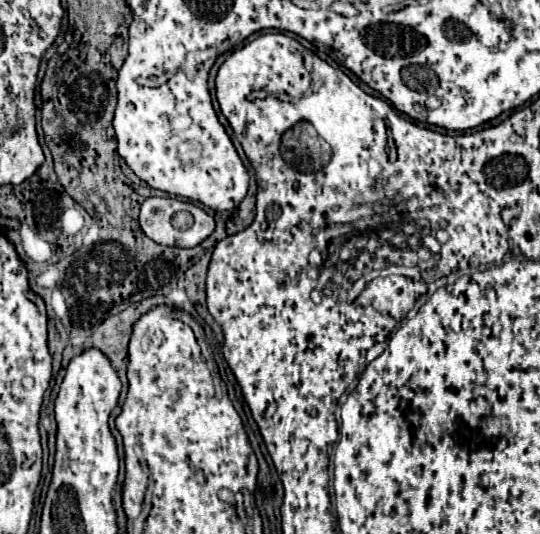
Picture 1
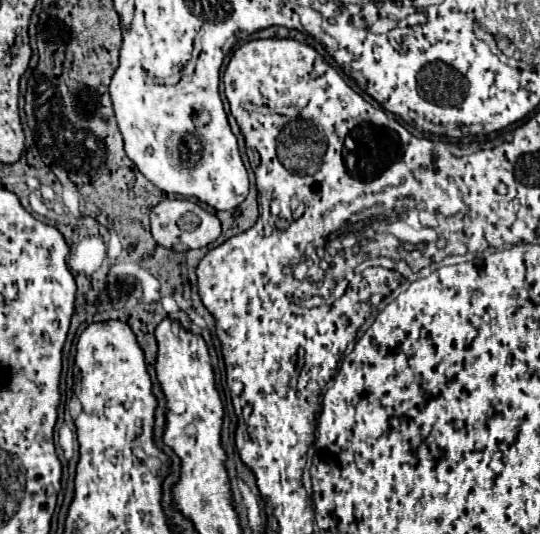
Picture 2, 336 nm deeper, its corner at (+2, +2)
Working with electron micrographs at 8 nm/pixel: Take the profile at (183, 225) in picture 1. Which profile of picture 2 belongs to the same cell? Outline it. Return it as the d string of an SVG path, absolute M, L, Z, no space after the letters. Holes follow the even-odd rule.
M166 198L158 206L152 208L150 214L150 224L152 224L152 236L154 240L174 252L188 252L192 248L202 248L212 244L220 236L220 220L200 208L196 202L190 202L186 198Z

